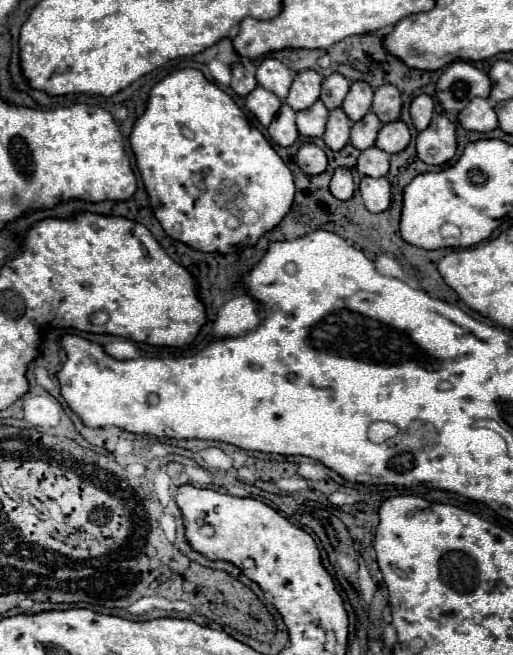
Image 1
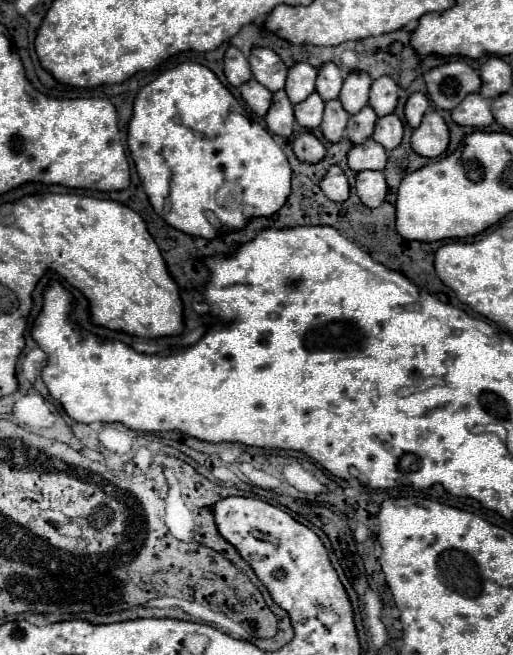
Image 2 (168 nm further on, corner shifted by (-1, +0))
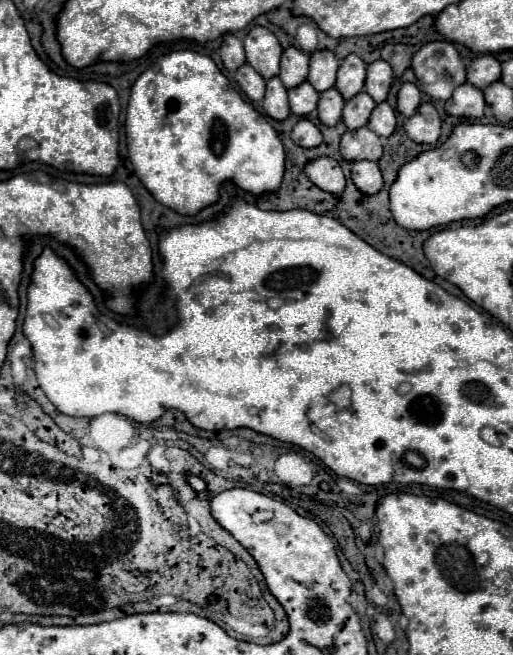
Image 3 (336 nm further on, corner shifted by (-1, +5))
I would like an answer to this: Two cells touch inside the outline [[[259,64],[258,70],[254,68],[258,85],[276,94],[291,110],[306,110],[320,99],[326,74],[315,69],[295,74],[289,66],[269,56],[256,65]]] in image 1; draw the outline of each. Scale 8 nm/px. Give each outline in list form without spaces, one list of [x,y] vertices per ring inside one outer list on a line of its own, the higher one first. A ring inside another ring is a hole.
[[[269,56],[258,62],[258,70],[254,68],[255,78],[259,86],[276,94],[280,101],[285,101],[286,96],[294,82],[295,72],[280,60]]]
[[[308,69],[296,74],[284,101],[285,104],[295,112],[313,106],[320,99],[322,82],[324,82],[325,77],[326,74],[317,72],[315,69]]]

